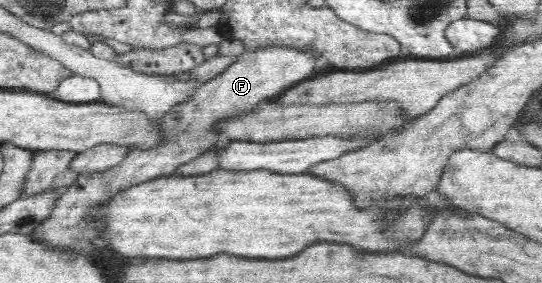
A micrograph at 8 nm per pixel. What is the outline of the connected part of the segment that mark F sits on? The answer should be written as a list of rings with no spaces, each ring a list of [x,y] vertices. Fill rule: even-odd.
[[[269,44],[237,55],[238,59],[229,68],[206,81],[189,100],[177,103],[161,117],[159,123],[161,132],[164,133],[164,141],[159,146],[147,150],[130,149],[116,166],[100,173],[81,174],[65,189],[54,204],[53,211],[34,228],[30,237],[38,245],[49,246],[49,249],[75,251],[83,255],[91,253],[93,245],[89,241],[99,237],[95,225],[83,221],[91,207],[140,183],[171,176],[179,166],[198,158],[213,146],[219,146],[224,142],[224,137],[217,133],[217,130],[213,130],[219,120],[251,111],[259,101],[277,97],[283,89],[303,79],[309,79],[317,71],[315,66],[319,56],[320,52],[316,51],[315,47],[295,48],[279,44]]]

